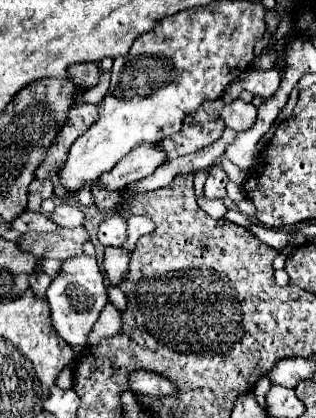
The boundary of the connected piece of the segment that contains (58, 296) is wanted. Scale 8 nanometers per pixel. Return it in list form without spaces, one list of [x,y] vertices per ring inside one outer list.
[[[76,256],[62,262],[58,276],[52,280],[52,284],[46,290],[46,298],[50,302],[52,310],[52,324],[56,332],[70,344],[70,346],[84,346],[86,336],[96,324],[102,308],[106,306],[106,288],[104,278],[100,274],[98,262],[92,256]]]

